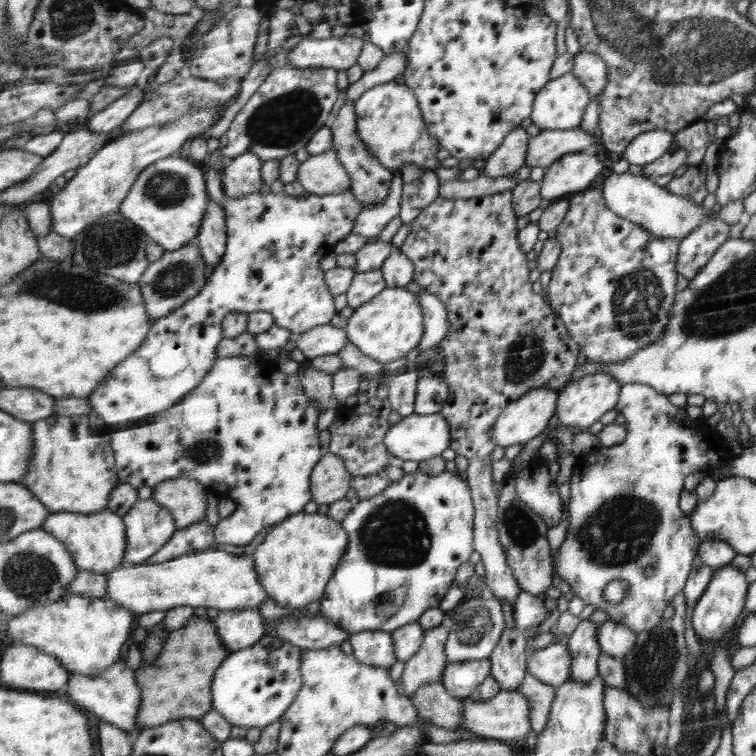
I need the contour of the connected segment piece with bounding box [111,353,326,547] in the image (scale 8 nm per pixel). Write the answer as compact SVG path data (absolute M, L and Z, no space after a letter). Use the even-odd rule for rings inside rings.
M258 353L250 354L248 357L225 357L219 358L215 366L210 372L204 376L204 380L186 396L178 404L174 404L172 408L164 410L164 412L156 412L150 414L146 421L132 423L131 425L118 427L111 433L111 442L113 450L116 452L116 469L119 481L122 484L130 484L134 488L142 488L142 486L150 486L153 488L158 482L170 480L170 478L190 478L196 480L207 488L207 491L214 492L221 499L230 499L235 503L236 512L226 518L219 520L214 527L214 541L221 546L223 544L234 544L236 546L247 546L250 542L254 542L254 538L262 538L262 534L266 534L266 530L272 530L278 526L278 523L284 522L286 518L295 514L306 514L306 506L310 506L313 500L313 491L310 482L312 481L313 469L316 468L317 462L326 456L326 442L322 442L322 429L318 429L318 418L322 414L322 408L310 403L310 398L304 395L300 378L304 374L304 368L299 368L294 374L284 374L274 370L272 374L268 374L264 378L264 368L258 362Z

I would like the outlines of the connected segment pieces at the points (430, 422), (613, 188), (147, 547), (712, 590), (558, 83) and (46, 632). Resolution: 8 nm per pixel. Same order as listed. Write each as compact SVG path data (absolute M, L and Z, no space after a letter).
M414 413L392 426L385 435L386 449L402 460L416 462L441 456L450 445L449 422L441 413Z
M629 171L623 174L610 174L602 186L602 194L609 210L644 227L657 238L676 238L681 241L692 230L697 230L702 222L709 220L713 214L710 211L706 213L702 204L694 204L692 198L672 194L665 187L657 185L653 179L636 176Z
M152 498L139 500L122 514L126 525L125 566L140 565L164 548L176 532L173 514Z
M729 563L717 569L712 575L708 587L693 608L692 626L696 637L700 636L710 640L712 644L716 644L722 637L726 636L736 626L736 622L741 621L748 586L750 586L750 582L746 578L746 572L738 565Z
M572 71L550 80L534 98L532 122L543 130L573 129L581 125L590 93Z
M67 594L50 605L12 616L7 626L13 644L27 644L45 651L54 655L63 667L86 675L102 672L122 658L122 648L132 634L134 620L134 613L114 599Z

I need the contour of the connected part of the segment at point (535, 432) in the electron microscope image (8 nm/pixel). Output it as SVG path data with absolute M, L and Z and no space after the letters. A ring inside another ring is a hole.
M534 387L511 403L493 427L494 443L505 450L513 444L524 444L537 437L557 414L559 390Z

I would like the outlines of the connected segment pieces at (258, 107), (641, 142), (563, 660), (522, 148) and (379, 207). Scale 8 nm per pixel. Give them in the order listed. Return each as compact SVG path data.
M277 67L268 74L264 82L258 87L258 90L244 104L244 108L236 114L228 132L225 132L219 138L220 143L217 149L224 155L226 164L245 152L256 153L262 159L262 162L294 155L297 150L309 144L314 133L324 127L328 116L330 116L330 112L332 112L332 108L334 108L336 98L338 98L338 88L336 88L335 68Z
M651 130L636 138L626 148L622 157L628 160L629 164L646 166L660 160L666 152L675 145L675 134L668 130Z
M566 641L552 642L546 648L528 654L526 660L526 674L530 673L540 682L555 688L568 681L571 668L572 655Z
M524 128L512 130L498 149L485 159L485 164L480 170L480 175L492 178L512 175L524 166L526 150L528 150L530 136Z
M394 171L386 201L363 208L354 222L352 233L367 238L381 234L384 227L399 214L402 187L402 175Z

